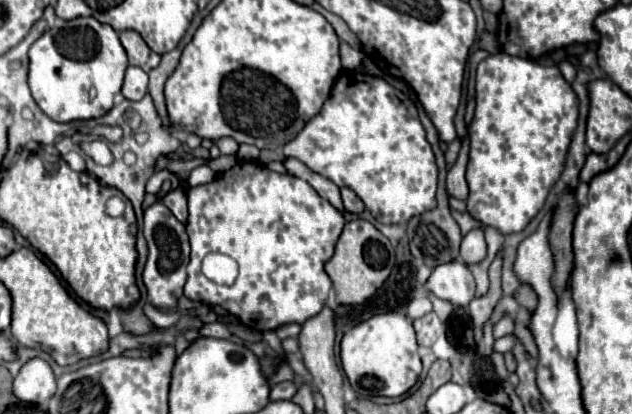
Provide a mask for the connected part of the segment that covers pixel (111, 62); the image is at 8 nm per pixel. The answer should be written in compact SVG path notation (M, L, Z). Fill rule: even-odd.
M75 18L63 28L51 28L39 36L29 50L29 86L37 106L55 122L89 120L107 114L113 108L115 96L121 92L127 70L127 54L119 42L117 32L95 18Z

